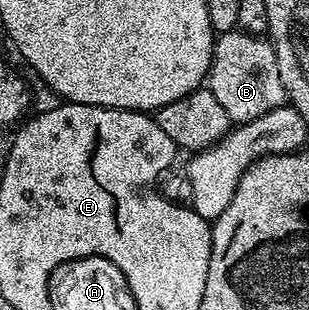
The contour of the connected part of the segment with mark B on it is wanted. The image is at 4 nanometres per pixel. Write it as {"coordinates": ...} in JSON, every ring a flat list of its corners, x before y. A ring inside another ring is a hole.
{"coordinates":[[240,29,215,37,208,89,234,124,256,120,288,102,273,45,265,37,246,34]]}

